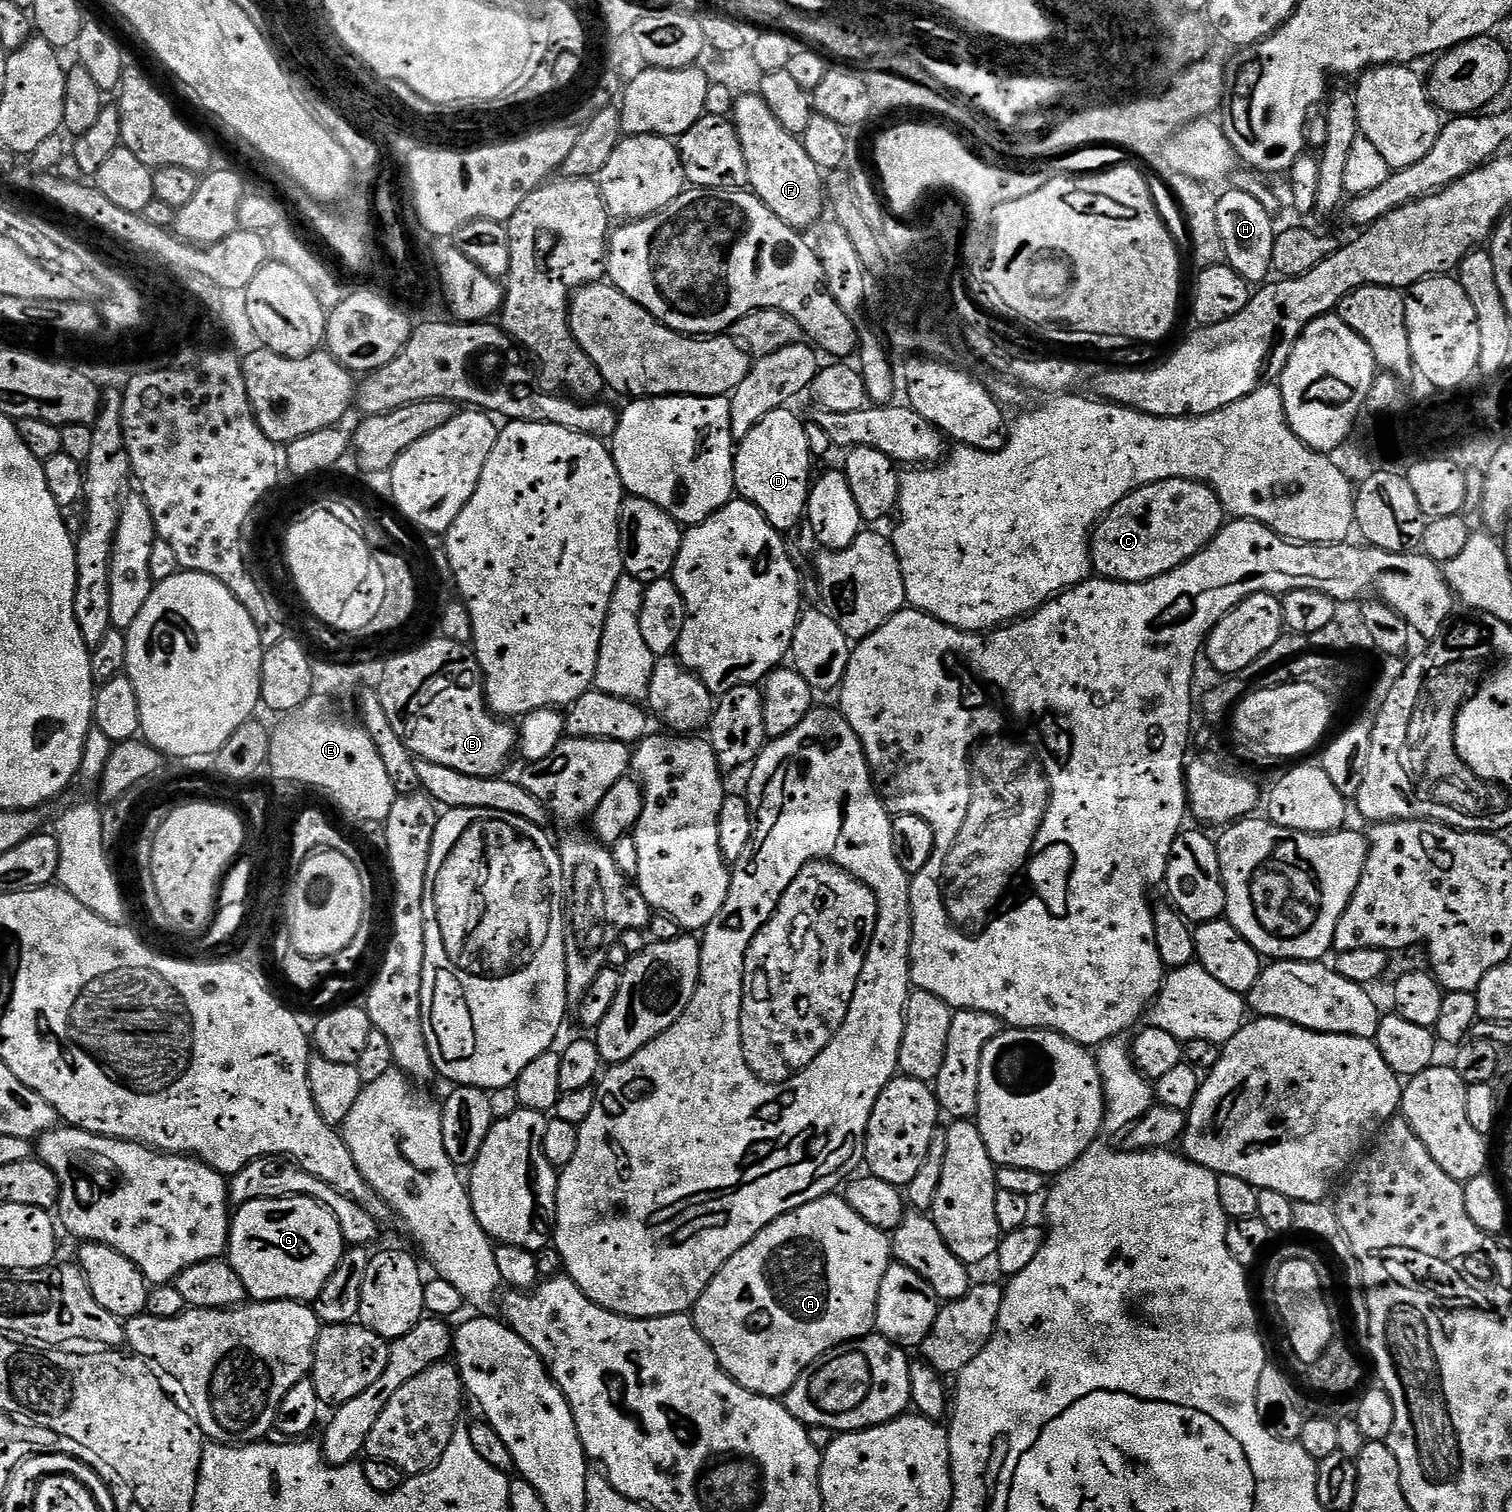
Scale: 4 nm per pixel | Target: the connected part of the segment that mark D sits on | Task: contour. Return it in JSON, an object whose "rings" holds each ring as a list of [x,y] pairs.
{"rings":[[[791,407],[766,414],[734,448],[735,495],[749,500],[781,534],[788,534],[805,519],[808,494],[814,480],[814,457],[806,438],[805,421],[799,420]]]}

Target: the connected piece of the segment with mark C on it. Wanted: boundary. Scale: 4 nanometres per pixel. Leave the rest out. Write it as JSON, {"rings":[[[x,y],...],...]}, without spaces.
{"rings":[[[1170,478],[1135,488],[1126,498],[1117,502],[1095,525],[1090,536],[1093,569],[1105,580],[1121,580],[1137,584],[1158,578],[1185,564],[1193,554],[1205,548],[1224,527],[1226,513],[1216,492],[1207,483],[1198,480]]]}

